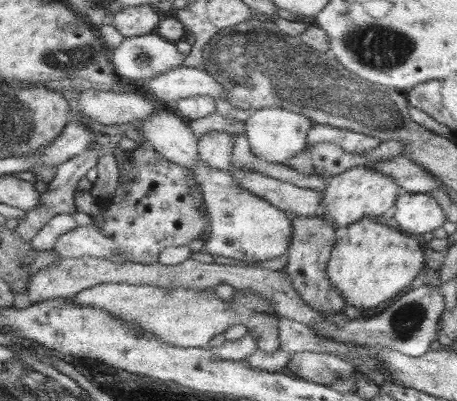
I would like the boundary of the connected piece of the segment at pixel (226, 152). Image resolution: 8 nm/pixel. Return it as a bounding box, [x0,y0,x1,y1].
[198,132,235,171]

